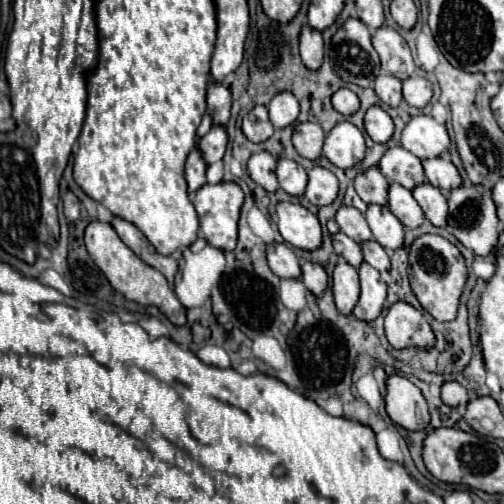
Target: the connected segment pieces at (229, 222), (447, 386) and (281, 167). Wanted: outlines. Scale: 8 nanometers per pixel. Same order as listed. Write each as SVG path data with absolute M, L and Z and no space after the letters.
M217 183L217 185L203 185L199 191L193 193L191 199L197 215L199 215L199 231L207 239L207 245L215 249L233 251L237 245L237 221L239 209L243 205L243 191L237 183Z
M445 381L441 385L441 399L445 405L451 405L451 407L459 407L469 401L465 387L461 387L457 381Z
M293 159L277 161L277 179L279 187L285 189L289 195L303 195L307 187L307 171L295 163Z

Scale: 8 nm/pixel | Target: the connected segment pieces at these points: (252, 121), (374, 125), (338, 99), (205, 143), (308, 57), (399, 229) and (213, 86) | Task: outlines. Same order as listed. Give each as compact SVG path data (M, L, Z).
M255 105L245 117L243 117L243 133L249 141L261 143L273 135L273 125L269 121L269 113L265 105Z
M371 105L365 111L365 131L377 143L385 143L393 135L393 119L379 105Z
M347 87L337 89L337 91L333 93L333 97L331 97L331 103L333 103L333 107L335 107L339 113L343 113L343 115L351 115L351 113L355 113L355 111L359 109L359 99L357 99L357 95L355 95L351 89L347 89Z
M211 127L211 131L199 141L197 149L201 149L201 157L205 157L207 165L221 161L227 147L227 131L225 127Z
M307 23L301 29L299 35L299 51L301 51L301 59L309 69L319 69L323 63L323 39L321 33L313 27L309 27Z
M369 205L365 219L377 243L385 249L399 249L403 245L403 225L385 205Z
M209 83L207 89L207 113L213 117L213 125L227 125L231 109L231 93L221 83Z

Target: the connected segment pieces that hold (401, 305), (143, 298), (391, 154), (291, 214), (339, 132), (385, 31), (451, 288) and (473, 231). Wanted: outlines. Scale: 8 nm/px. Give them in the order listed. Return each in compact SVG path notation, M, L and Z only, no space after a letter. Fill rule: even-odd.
M397 301L389 307L385 315L385 333L395 349L431 347L435 343L425 317L405 301Z
M101 221L89 223L85 229L85 245L87 245L91 259L105 273L105 277L109 279L109 283L113 285L115 291L119 291L123 297L127 297L129 301L135 301L139 305L155 305L177 327L183 327L187 323L187 311L181 305L181 301L175 297L173 287L165 279L165 275L161 271L157 271L155 267L147 265L145 261L141 261L119 239L119 235L115 233L115 229L109 223L101 223Z
M399 145L385 151L385 155L379 161L379 169L387 177L387 181L399 183L407 189L413 189L415 185L425 183L421 161Z
M279 201L277 207L277 227L285 243L299 249L317 249L321 245L321 225L319 219L303 205L291 201Z
M349 121L337 123L327 135L323 143L323 155L337 167L349 169L359 163L365 155L365 139L363 133Z
M383 25L373 31L373 47L381 57L381 69L397 79L407 79L413 75L415 65L407 41L393 29Z
M435 233L419 235L409 249L409 265L411 265L411 289L419 299L421 307L433 315L437 321L453 321L457 315L457 305L461 291L465 287L465 261L459 249L449 243L445 237Z
M461 185L449 191L447 203L449 203L447 225L451 227L455 239L459 239L467 249L475 251L475 255L487 255L497 243L497 235L499 235L499 227L497 227L499 219L495 213L491 191L485 189L483 185Z

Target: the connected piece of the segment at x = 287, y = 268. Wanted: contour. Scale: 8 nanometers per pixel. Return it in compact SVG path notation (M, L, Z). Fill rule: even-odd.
M269 243L267 245L267 261L269 261L269 267L273 269L273 273L277 273L277 277L297 279L301 275L299 261L285 243Z

